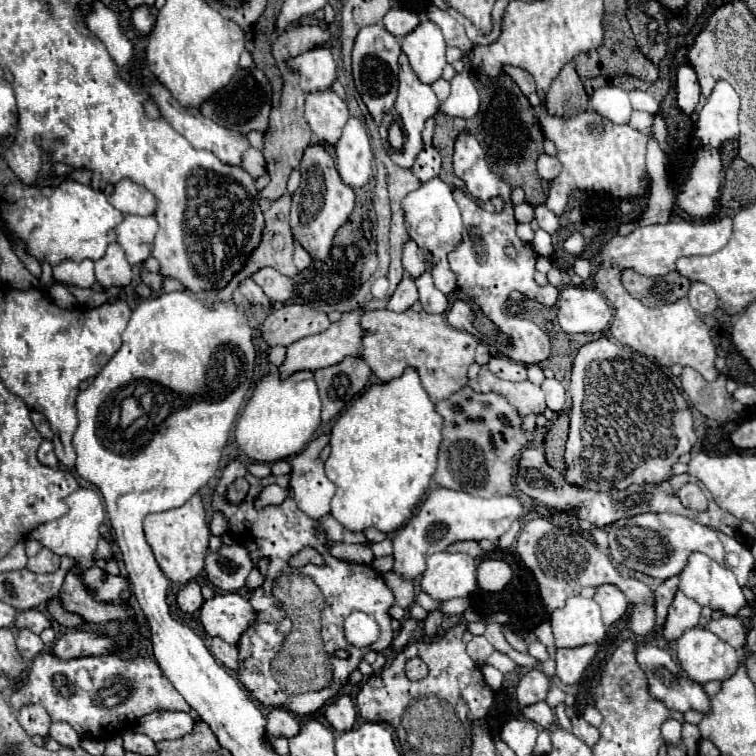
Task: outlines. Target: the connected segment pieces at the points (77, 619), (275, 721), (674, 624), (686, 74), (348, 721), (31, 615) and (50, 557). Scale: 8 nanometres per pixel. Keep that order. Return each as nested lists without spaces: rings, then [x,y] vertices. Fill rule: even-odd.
[[[47,604],[47,610],[49,610],[51,618],[53,618],[57,624],[65,626],[65,628],[77,628],[77,626],[81,626],[81,624],[85,622],[79,614],[65,610],[63,604]]]
[[[273,708],[267,714],[267,732],[271,738],[277,738],[277,736],[293,738],[299,732],[299,722],[287,708]]]
[[[677,590],[673,604],[669,606],[663,636],[667,640],[677,640],[685,630],[695,628],[699,624],[699,618],[701,618],[701,606],[693,598],[687,598],[681,590]]]
[[[681,64],[677,70],[677,104],[685,114],[691,114],[699,104],[699,82],[689,64]]]
[[[341,694],[339,698],[335,698],[327,710],[325,710],[325,718],[327,722],[339,730],[339,732],[345,732],[345,730],[351,730],[355,720],[357,720],[357,712],[355,712],[355,704],[351,700],[351,696],[347,694]]]
[[[31,608],[31,610],[23,610],[23,612],[17,614],[15,626],[17,626],[17,628],[29,628],[29,630],[33,630],[35,634],[41,634],[47,626],[51,626],[51,622],[49,622],[49,618],[47,618],[43,612]]]
[[[41,548],[35,558],[29,558],[27,568],[31,572],[45,574],[45,572],[55,572],[57,570],[57,564],[59,564],[59,556],[53,554],[49,548]]]

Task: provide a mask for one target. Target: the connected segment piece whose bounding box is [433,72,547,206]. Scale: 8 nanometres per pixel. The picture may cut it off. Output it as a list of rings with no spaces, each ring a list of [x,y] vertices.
[[[473,72],[471,76],[473,84],[479,88],[479,96],[481,96],[481,110],[479,116],[465,120],[465,118],[451,118],[443,112],[439,112],[435,116],[435,134],[433,134],[433,146],[441,152],[443,156],[443,168],[439,178],[443,182],[447,182],[449,186],[457,186],[455,180],[455,172],[453,172],[453,144],[455,138],[461,132],[469,132],[473,134],[483,148],[487,150],[487,162],[489,168],[497,174],[503,174],[503,178],[511,184],[511,186],[521,186],[525,190],[525,200],[533,206],[533,204],[543,204],[545,202],[545,190],[541,188],[541,180],[537,176],[535,170],[535,160],[537,156],[543,152],[543,134],[537,126],[537,118],[535,118],[535,110],[531,110],[531,104],[527,100],[525,94],[521,94],[519,86],[513,82],[511,76],[507,74],[499,74],[497,78],[487,78],[481,72]]]

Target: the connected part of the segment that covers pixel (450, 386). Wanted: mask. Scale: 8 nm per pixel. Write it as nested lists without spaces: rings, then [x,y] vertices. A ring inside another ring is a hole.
[[[411,308],[405,312],[369,310],[361,318],[361,326],[367,330],[363,336],[361,358],[371,366],[373,374],[381,382],[389,382],[401,376],[407,366],[413,366],[419,370],[423,388],[433,402],[445,400],[449,394],[467,386],[467,370],[475,362],[473,358],[479,340],[465,330],[449,326],[449,322],[445,322],[445,314],[413,312]]]

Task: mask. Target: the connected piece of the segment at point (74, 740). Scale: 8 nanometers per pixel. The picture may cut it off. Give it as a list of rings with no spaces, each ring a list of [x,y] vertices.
[[[51,722],[49,736],[51,736],[53,740],[57,740],[59,744],[67,746],[67,748],[75,748],[75,746],[79,746],[79,742],[81,742],[79,734],[77,734],[67,722]]]

